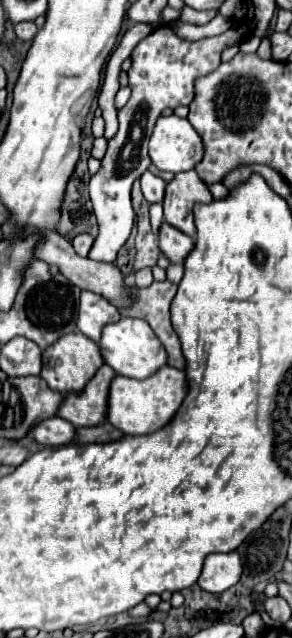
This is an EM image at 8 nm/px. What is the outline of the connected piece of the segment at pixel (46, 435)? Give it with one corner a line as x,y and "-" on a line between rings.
58,416
48,418
44,420
44,424
32,428
34,440
44,446
66,446
74,442
74,432
76,428

